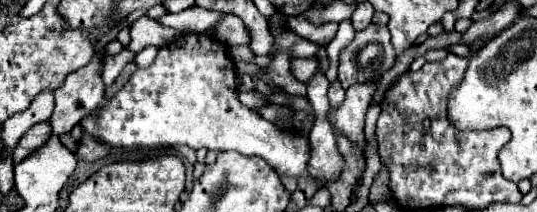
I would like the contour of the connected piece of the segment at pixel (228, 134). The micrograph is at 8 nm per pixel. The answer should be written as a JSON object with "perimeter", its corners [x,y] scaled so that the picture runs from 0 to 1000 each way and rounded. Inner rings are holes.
{"perimeter":[[[387,127],[380,156],[343,156],[331,175],[331,193],[320,193],[305,222],[298,222],[287,297],[276,325],[253,325],[238,392],[205,467],[194,476],[190,505],[179,505],[160,561],[153,561],[153,618],[156,637],[168,637],[190,675],[201,675],[209,693],[231,693],[231,703],[261,703],[261,712],[283,712],[283,703],[309,703],[328,684],[350,684],[358,703],[387,703],[387,712],[443,712],[451,731],[480,731],[488,741],[503,788],[518,807],[518,825],[540,825],[540,835],[574,835],[585,854],[585,873],[596,892],[603,882],[603,854],[592,835],[581,835],[574,769],[577,769],[577,665],[574,646],[555,637],[551,618],[521,608],[518,590],[488,561],[477,524],[462,514],[443,476],[443,363],[436,288],[428,278],[425,222],[410,203],[402,165],[402,127]]]}

